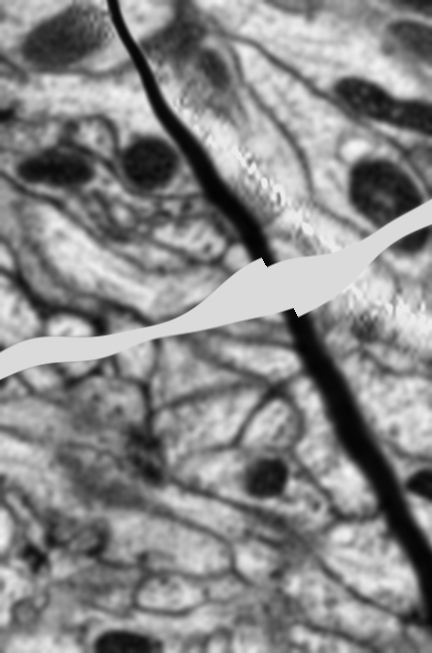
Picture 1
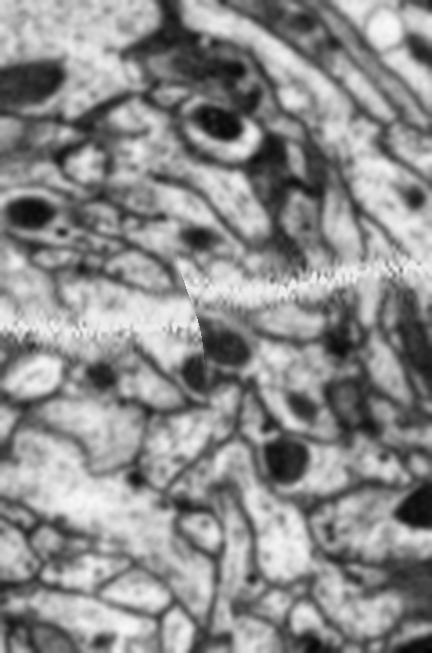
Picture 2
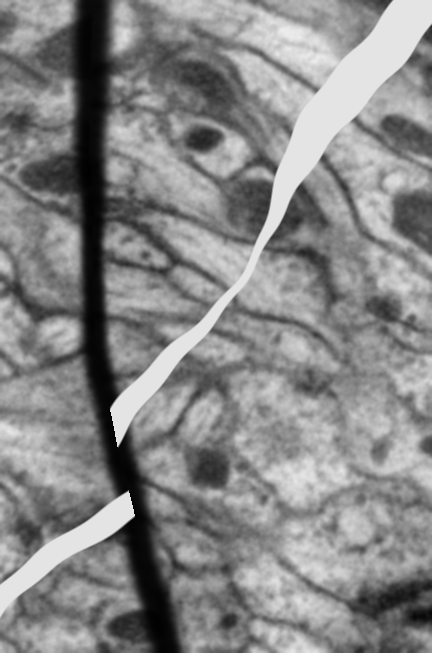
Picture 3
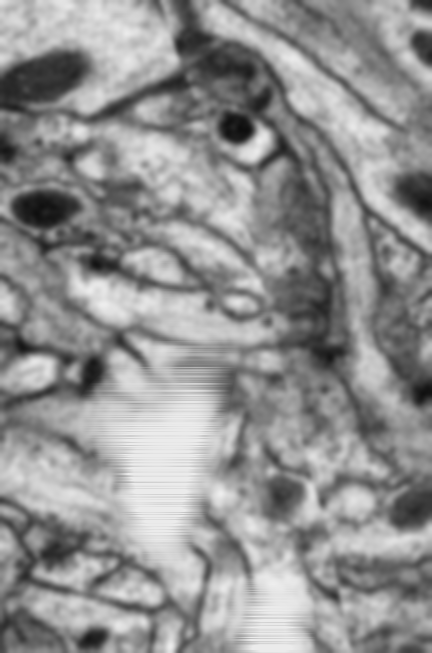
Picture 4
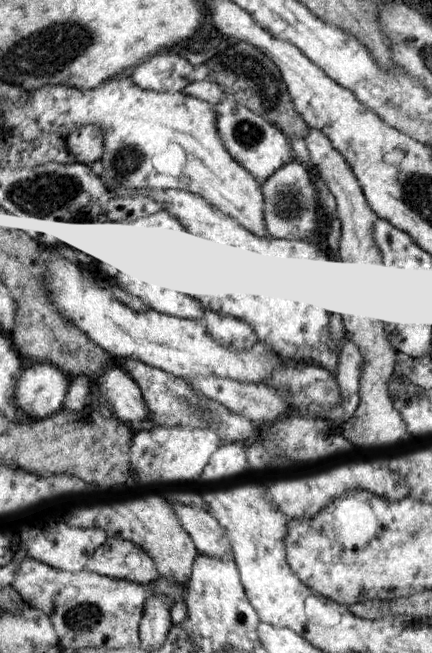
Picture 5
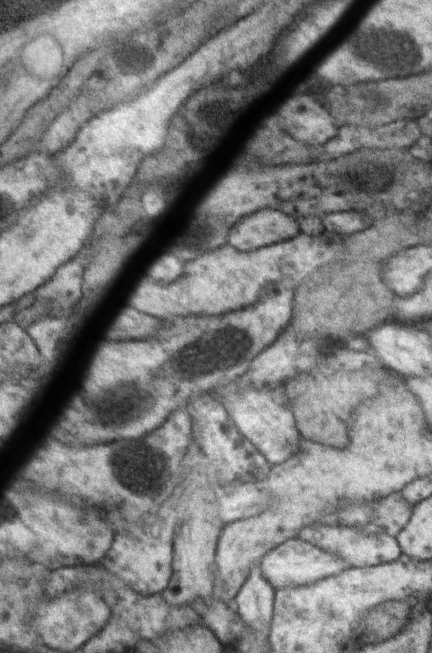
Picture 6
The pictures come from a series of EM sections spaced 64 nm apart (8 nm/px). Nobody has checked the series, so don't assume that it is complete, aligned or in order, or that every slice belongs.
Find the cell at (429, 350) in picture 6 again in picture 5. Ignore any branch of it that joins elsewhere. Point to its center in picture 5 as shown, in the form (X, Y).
(38, 392)

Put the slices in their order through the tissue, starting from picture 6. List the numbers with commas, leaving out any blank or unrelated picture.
6, 2, 4, 5, 3, 1

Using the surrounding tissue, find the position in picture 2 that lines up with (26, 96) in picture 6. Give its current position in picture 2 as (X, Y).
(400, 69)

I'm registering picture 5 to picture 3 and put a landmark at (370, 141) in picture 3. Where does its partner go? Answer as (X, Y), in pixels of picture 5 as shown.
(372, 120)

